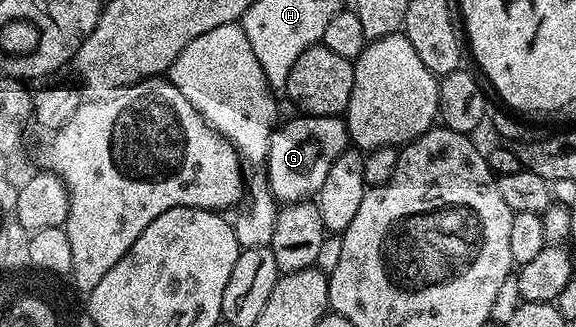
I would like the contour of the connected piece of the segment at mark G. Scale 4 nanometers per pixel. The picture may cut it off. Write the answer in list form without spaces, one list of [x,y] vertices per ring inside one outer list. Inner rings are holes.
[[[295,117],[289,122],[281,121],[268,138],[268,184],[280,204],[303,202],[315,196],[326,180],[326,172],[330,172],[330,164],[334,164],[339,154],[350,146],[348,127],[343,117]]]

